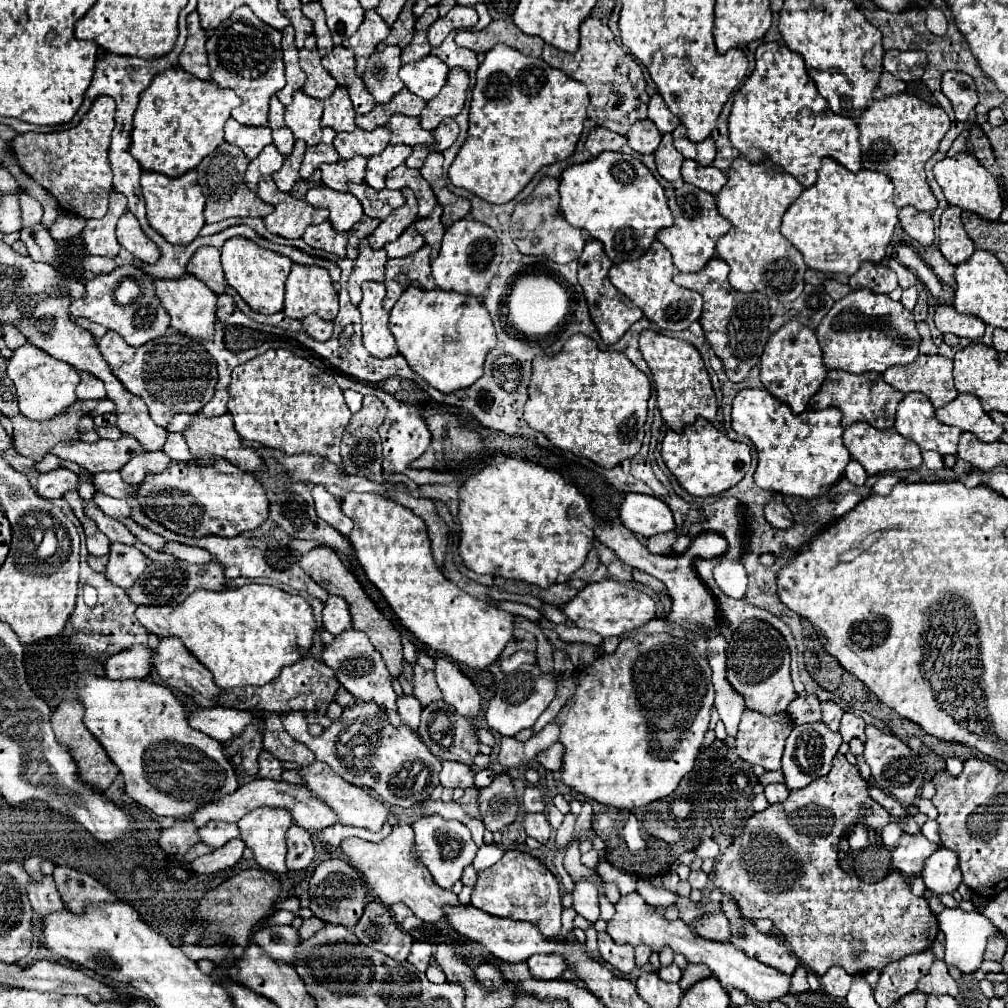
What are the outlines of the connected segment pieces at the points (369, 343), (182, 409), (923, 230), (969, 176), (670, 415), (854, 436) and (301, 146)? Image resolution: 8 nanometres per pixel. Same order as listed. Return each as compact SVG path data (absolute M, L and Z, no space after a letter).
M367 281L363 283L363 301L359 311L363 317L363 345L365 349L379 359L391 357L396 352L395 337L387 327L389 313L381 307L385 297L385 285Z
M107 331L97 339L97 347L111 367L111 373L125 385L127 391L139 395L161 427L167 427L177 413L199 413L213 397L217 383L217 369L211 355L201 343L191 337L173 333L159 337L141 347L131 347L115 331Z
M903 207L899 213L899 221L909 237L919 241L921 245L931 245L933 243L933 221L929 213L921 213L913 207Z
M965 151L965 153L957 153L953 157L945 157L943 161L939 161L933 167L933 173L951 205L957 205L965 211L973 211L989 221L999 219L999 215L1003 211L1003 201L999 195L997 179L973 157L973 153Z
M643 331L639 335L639 349L643 353L643 359L647 361L657 389L657 409L661 411L663 421L677 433L683 433L683 429L695 421L697 417L703 417L707 421L715 421L717 415L717 399L711 389L709 373L705 369L705 363L699 355L699 351L689 343L675 337L667 337L657 331Z
M853 423L845 429L843 443L849 449L851 457L855 461L859 461L869 475L883 475L883 473L893 473L893 471L903 471L903 469L917 469L923 463L919 447L913 441L901 437L895 429L881 431L881 429L867 425L867 423Z
M297 139L297 141L295 141L295 147L293 147L293 153L287 155L283 167L281 167L277 173L273 173L273 181L277 183L277 187L279 187L281 191L291 191L293 183L299 179L299 167L301 167L301 163L303 163L305 149L307 149L305 141L299 141L299 139Z

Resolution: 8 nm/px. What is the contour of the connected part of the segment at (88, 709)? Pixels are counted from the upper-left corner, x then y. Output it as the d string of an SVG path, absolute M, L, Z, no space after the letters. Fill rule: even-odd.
M87 675L77 681L77 699L81 699L85 707L85 725L97 737L97 741L105 747L109 759L119 767L125 777L127 795L143 807L149 807L155 815L167 817L183 817L195 813L199 807L217 801L225 795L237 791L239 783L235 777L235 769L225 757L223 745L213 737L193 729L189 725L189 713L185 705L173 695L173 691L165 685L149 683L145 679L127 679L113 681L107 677Z

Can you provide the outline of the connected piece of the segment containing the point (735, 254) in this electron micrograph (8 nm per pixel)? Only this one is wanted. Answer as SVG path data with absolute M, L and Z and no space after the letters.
M737 157L727 169L727 185L717 195L717 209L731 221L731 229L717 241L715 255L731 267L729 283L735 291L759 291L779 303L795 301L801 295L807 265L801 253L779 233L783 213L801 191L803 185L773 163L749 163Z

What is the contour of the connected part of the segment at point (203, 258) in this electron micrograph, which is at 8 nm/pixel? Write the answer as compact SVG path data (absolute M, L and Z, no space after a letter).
M201 247L193 253L191 261L187 263L187 273L201 279L217 295L225 291L225 277L219 263L219 255L221 253L215 247Z

